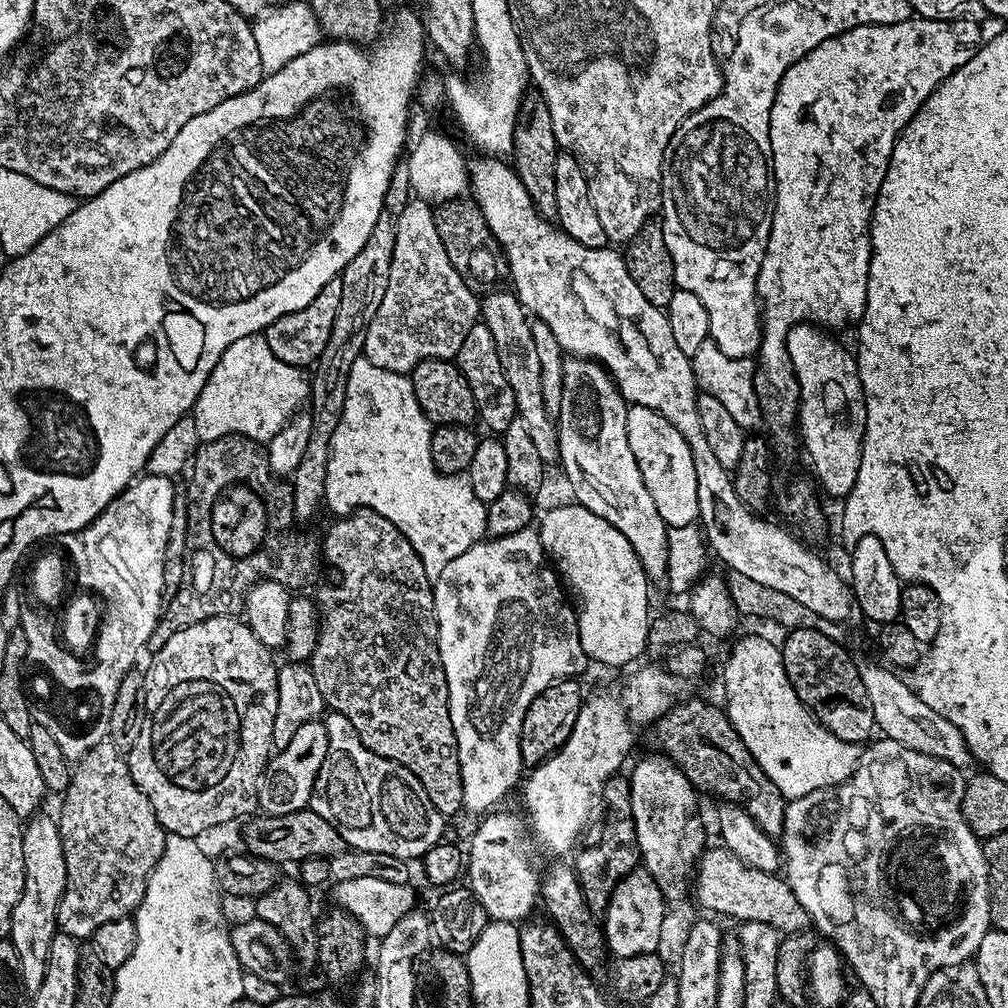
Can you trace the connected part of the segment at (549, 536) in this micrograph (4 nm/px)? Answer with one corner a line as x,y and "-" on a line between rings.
578,502
560,504
552,508
544,517
538,520
540,541
545,553
554,565
555,571
562,577
563,583
569,589
580,595
578,603
578,619
580,622
580,641
585,657
589,661
597,660
600,664
609,664
612,668
620,668
631,660
645,655
648,647
648,587
650,581
644,572
642,562
638,562
638,554
626,542
626,538
606,518
586,510

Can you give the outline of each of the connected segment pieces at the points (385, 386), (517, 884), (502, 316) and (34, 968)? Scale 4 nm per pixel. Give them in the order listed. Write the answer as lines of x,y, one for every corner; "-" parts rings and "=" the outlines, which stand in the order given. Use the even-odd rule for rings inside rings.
360,355
350,366
350,382
346,382
346,406
342,410
342,422
334,430
330,446
330,462
326,466
326,490
324,504
333,517
351,516
358,508
369,508
382,518
390,518
398,530
414,546
428,579
436,581
458,554
466,554
470,546
485,539
488,527
488,509
470,490
467,475
447,476
434,466
430,458
430,438
434,425
428,421
418,398
414,394
411,379
405,373
382,370
=
500,811
481,819
485,820
477,826
472,845
466,848
466,884
492,920
520,922
533,915
532,907
538,904
542,876
532,865
528,832
523,822
512,812
=
512,290
494,291
489,291
489,296
485,300
483,297
480,304
482,322
490,330
494,346
498,346
498,358
502,362
502,370
506,370
506,382
510,382
510,390
514,390
518,419
526,422
526,431
530,433
530,439
545,465
555,465
560,459
560,433
557,421
546,414
546,406
542,402
542,366
534,347
530,316
=
37,814
23,825
22,831
24,889
18,898
18,906
14,906
10,939
18,954
25,989
34,993
38,986
42,986
42,978
46,974
46,958
50,954
50,942
58,930
56,915
66,886
66,858
62,850
60,826
53,817
51,820
48,816

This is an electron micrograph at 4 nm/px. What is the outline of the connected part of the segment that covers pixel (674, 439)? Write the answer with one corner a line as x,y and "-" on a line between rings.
631,405
626,414
626,434
634,462
642,470
642,482
658,506
658,514
664,519
668,528
695,525
698,520
698,478
694,474
694,458
686,438
654,410
646,406

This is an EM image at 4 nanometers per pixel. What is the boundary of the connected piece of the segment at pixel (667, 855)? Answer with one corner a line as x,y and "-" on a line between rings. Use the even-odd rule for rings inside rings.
663,754
648,756
632,768
632,776
627,777
630,790
630,806
636,827
636,846
640,850
643,871
649,872
658,882
665,901
669,905
680,904
684,895
690,892
690,877
699,861
700,853
706,847
704,841
704,824
700,821
700,808
696,805
697,789
686,778
684,771

